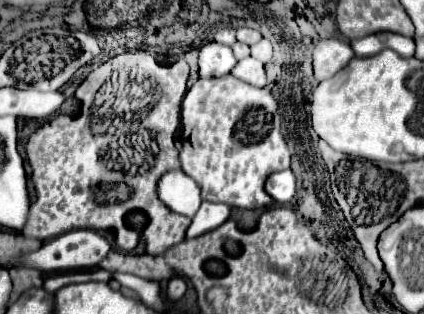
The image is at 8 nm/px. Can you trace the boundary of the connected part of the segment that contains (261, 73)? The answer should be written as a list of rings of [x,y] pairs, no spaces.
[[[244,58],[236,64],[236,68],[232,70],[232,74],[248,84],[254,84],[254,86],[266,86],[266,68],[260,60],[256,58]]]

